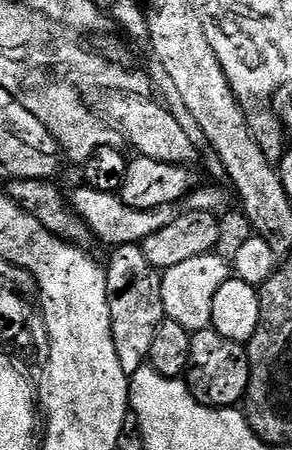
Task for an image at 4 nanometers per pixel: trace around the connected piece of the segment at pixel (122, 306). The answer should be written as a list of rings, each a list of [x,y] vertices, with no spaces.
[[[120,244],[113,249],[110,264],[105,265],[106,289],[110,299],[112,342],[116,342],[116,358],[127,374],[147,367],[152,350],[152,338],[156,338],[156,326],[166,319],[164,298],[160,298],[162,273],[144,258],[141,244]]]

